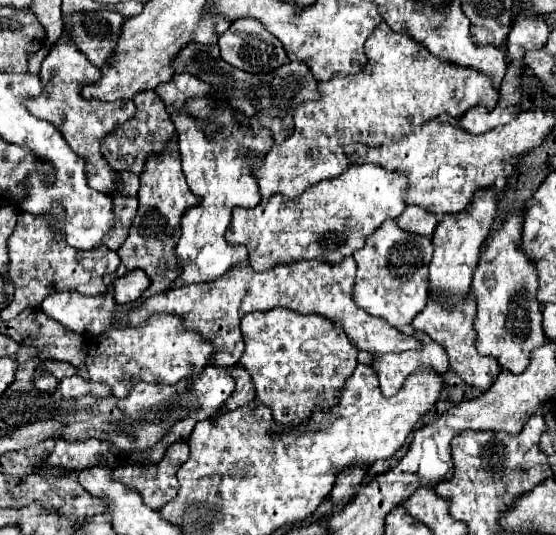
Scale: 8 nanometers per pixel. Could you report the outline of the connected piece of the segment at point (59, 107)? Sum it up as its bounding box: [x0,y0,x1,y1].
[26,34,136,194]

